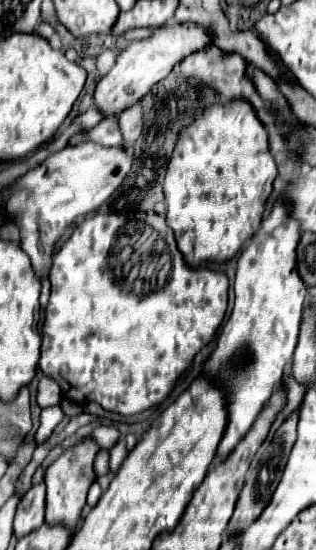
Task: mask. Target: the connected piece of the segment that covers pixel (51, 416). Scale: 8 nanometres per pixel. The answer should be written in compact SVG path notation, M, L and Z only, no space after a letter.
M59 405L45 407L45 409L41 411L41 427L39 427L39 429L37 429L37 433L35 433L35 443L39 445L39 443L47 441L47 439L49 439L49 435L53 433L55 425L57 425L61 419L63 419L63 411L61 411L61 407L59 407Z

